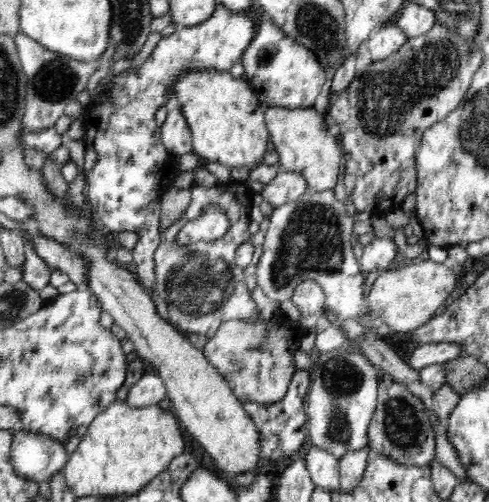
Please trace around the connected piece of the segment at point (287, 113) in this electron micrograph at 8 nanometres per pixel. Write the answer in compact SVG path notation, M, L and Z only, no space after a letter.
M272 106L264 107L264 111L270 144L279 156L279 170L301 174L309 191L334 191L343 150L337 141L337 134L330 130L324 116L314 107L288 109Z

